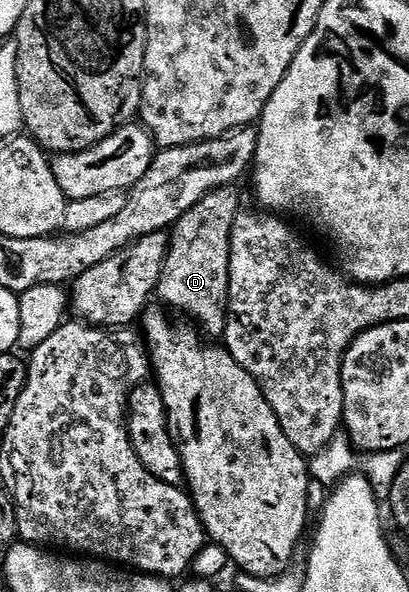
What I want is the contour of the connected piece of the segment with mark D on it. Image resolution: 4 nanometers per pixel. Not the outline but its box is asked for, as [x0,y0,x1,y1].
[158,185,241,341]

